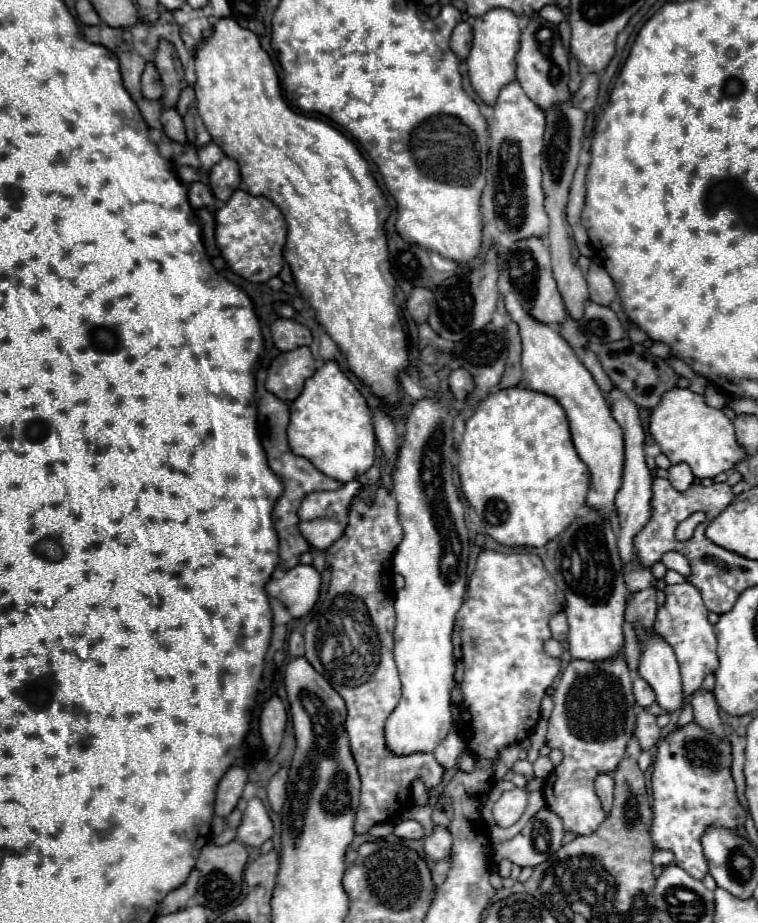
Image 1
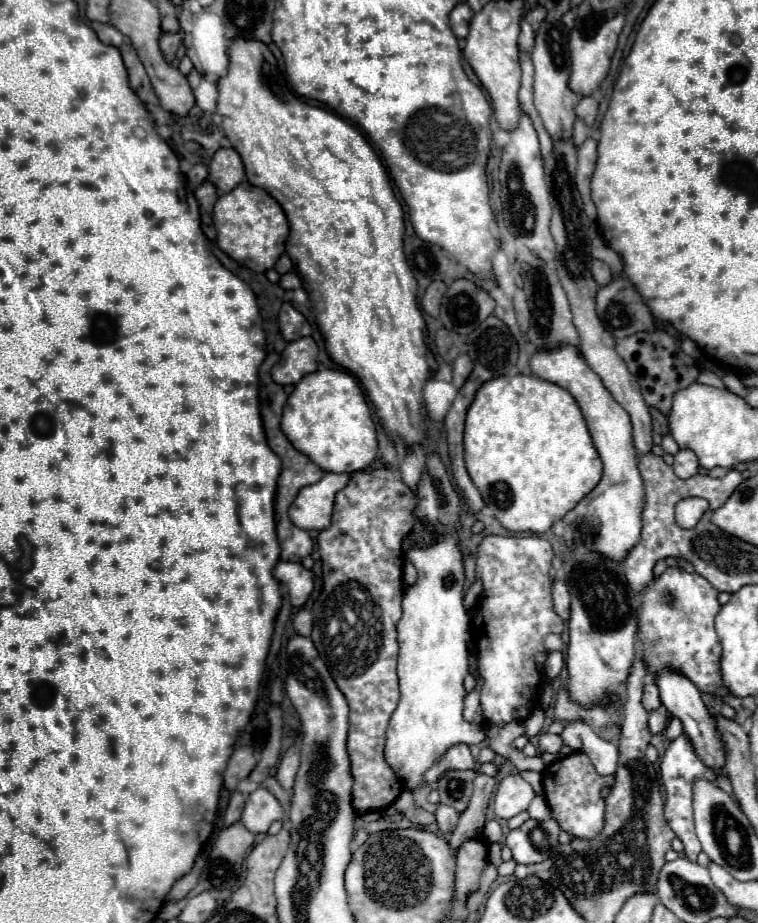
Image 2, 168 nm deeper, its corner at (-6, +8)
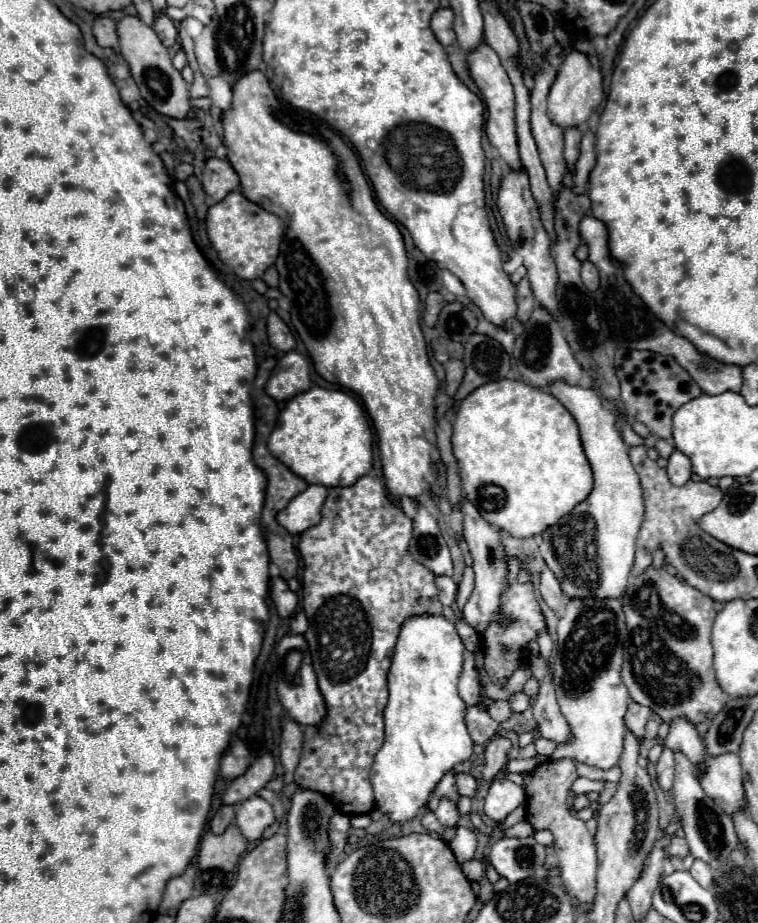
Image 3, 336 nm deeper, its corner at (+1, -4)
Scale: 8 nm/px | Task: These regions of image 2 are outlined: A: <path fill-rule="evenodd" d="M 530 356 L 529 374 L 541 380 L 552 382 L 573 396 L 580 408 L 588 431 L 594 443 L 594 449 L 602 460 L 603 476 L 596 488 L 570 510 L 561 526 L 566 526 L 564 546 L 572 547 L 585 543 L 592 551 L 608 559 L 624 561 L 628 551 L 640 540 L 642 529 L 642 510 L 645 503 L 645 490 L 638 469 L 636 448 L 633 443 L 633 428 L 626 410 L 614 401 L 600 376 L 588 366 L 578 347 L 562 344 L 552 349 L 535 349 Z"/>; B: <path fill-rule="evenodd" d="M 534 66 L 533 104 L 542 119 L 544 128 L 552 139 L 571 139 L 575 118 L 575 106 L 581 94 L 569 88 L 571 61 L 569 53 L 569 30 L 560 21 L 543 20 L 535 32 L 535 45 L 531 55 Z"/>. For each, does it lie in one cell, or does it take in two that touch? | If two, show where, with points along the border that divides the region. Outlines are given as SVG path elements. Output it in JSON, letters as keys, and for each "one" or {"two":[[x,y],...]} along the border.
{"A":"one","B":"one"}

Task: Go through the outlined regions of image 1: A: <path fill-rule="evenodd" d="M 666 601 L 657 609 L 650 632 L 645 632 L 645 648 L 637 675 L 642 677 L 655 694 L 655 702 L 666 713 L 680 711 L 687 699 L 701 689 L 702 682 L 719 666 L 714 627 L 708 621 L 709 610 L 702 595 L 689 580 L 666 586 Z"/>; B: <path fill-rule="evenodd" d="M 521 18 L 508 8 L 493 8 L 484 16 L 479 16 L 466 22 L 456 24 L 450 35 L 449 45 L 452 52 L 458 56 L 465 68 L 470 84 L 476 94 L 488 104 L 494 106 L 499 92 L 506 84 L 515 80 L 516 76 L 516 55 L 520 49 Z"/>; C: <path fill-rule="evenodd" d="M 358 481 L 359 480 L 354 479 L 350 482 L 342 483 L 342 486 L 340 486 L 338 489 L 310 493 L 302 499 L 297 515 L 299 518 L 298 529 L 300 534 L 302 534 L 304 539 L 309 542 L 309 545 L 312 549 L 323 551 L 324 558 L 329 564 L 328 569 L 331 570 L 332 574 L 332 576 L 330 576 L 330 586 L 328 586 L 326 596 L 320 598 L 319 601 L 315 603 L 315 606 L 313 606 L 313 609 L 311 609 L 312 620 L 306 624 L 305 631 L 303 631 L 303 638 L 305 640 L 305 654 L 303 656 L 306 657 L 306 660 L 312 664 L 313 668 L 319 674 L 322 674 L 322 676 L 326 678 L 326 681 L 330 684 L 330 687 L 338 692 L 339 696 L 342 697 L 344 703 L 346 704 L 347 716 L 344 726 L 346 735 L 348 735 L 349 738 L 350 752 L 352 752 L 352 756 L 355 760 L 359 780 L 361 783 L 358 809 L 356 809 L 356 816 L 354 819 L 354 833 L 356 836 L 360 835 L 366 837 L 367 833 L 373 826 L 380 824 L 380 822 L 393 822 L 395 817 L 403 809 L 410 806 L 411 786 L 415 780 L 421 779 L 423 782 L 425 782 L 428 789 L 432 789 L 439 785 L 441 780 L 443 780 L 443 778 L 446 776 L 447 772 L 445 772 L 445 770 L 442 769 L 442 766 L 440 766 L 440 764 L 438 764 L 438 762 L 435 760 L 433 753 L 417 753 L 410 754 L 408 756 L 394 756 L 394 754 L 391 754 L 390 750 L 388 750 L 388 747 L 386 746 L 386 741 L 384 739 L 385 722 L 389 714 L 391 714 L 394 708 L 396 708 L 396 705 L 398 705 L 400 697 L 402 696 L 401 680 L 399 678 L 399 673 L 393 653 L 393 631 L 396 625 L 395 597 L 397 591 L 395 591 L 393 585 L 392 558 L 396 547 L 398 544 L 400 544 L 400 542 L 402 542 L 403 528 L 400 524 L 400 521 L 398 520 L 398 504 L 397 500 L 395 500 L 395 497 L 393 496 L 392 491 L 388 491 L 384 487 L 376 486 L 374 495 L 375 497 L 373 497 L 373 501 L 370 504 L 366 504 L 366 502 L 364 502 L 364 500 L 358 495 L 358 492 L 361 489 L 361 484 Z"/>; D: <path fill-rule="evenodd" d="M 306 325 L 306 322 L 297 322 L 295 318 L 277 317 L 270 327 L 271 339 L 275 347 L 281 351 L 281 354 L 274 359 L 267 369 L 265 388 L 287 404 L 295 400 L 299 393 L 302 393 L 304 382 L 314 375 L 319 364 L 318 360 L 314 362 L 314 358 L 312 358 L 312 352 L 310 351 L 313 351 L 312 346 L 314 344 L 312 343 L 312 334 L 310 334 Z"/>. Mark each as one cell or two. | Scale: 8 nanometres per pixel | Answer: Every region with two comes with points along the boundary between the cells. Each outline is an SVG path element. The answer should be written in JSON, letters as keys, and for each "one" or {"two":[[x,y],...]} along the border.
{"A":{"two":[[652,629],[671,648],[677,661],[682,690],[687,698]]},"B":{"two":[[471,20],[472,38],[469,51],[463,63]]},"C":{"two":[[357,495],[349,502],[347,507],[346,524],[342,533],[323,551]]},"D":{"two":[[311,347],[302,345],[281,352]]}}

